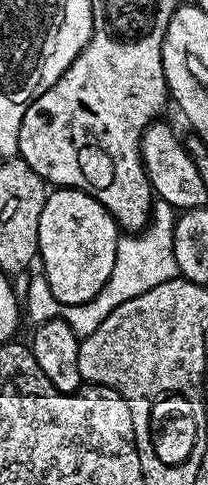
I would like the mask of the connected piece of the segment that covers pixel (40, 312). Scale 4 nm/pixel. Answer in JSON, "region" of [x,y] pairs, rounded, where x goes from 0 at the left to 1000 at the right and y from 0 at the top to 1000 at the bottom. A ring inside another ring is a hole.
{"region":[[[760,410],[740,419],[736,435],[707,468],[673,482],[601,482],[577,489],[553,524],[548,555],[514,573],[510,586],[457,614],[413,627],[313,629],[288,627],[245,606],[231,584],[192,567],[159,565],[144,573],[144,596],[130,598],[111,621],[115,649],[159,658],[163,670],[202,668],[231,660],[317,660],[370,682],[375,695],[428,693],[591,623],[649,614],[668,606],[707,606],[745,590],[784,590],[784,581],[856,575],[861,563],[841,540],[832,513],[832,464],[841,460],[841,433],[803,416]]]}

